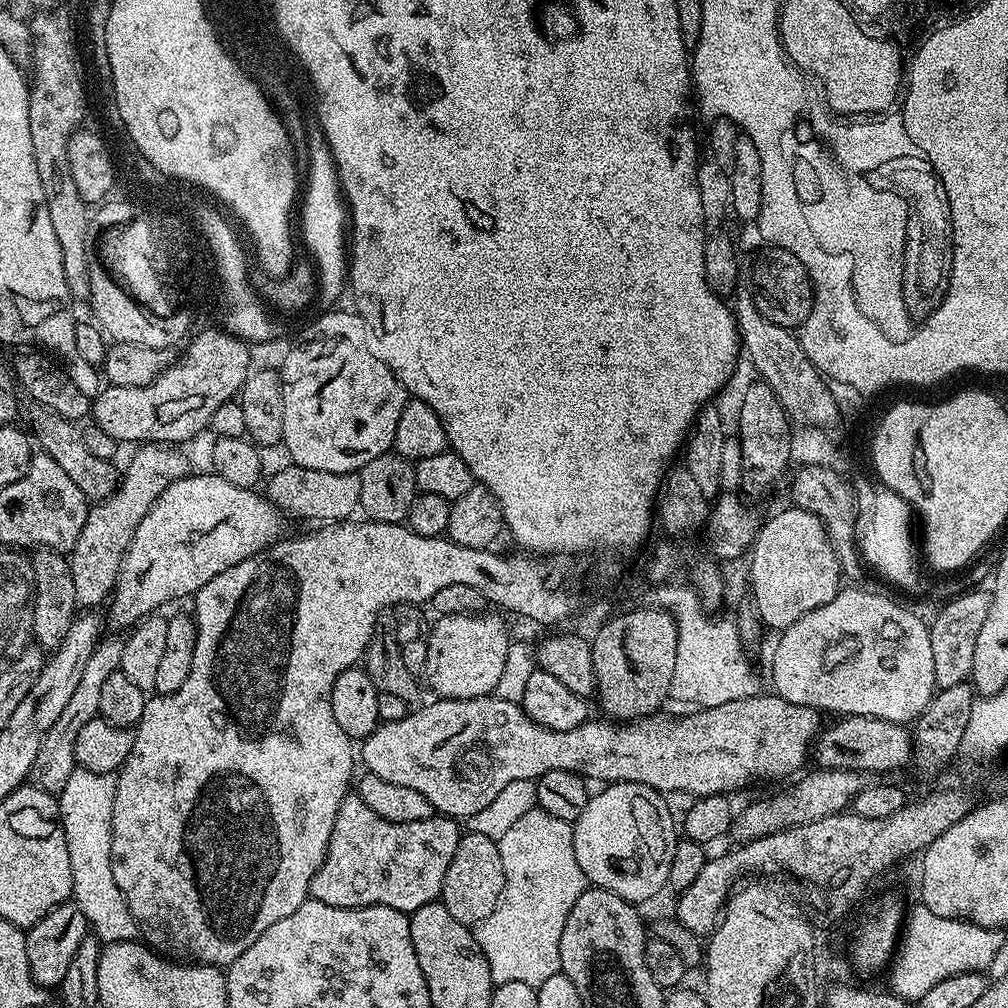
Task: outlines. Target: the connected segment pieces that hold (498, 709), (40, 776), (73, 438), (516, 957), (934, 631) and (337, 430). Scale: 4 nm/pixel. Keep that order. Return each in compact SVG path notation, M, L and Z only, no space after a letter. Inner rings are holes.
M495 694L487 696L479 696L478 698L470 698L469 700L446 700L443 698L433 699L433 704L428 704L425 708L409 711L398 722L390 722L385 720L377 724L376 729L369 736L364 737L358 748L358 756L364 759L364 764L369 773L378 778L386 778L386 782L395 782L398 786L410 786L410 790L418 790L418 794L422 794L422 798L426 798L426 802L430 802L430 806L439 815L450 816L453 818L467 818L478 814L478 810L482 810L485 806L490 806L490 802L494 802L495 796L502 790L502 786L506 786L510 782L518 782L519 780L536 780L542 774L546 774L550 770L570 770L583 774L589 781L600 779L600 782L627 782L629 784L648 784L655 792L661 794L669 794L668 792L689 792L689 797L699 798L701 796L722 796L725 794L733 794L739 788L747 786L751 780L776 780L779 776L795 777L797 773L805 767L804 759L809 759L810 753L813 751L814 744L818 733L821 731L822 720L821 713L815 708L807 708L806 706L798 706L794 702L790 702L787 695L775 694L776 696L764 696L765 694L757 694L750 698L738 698L734 702L726 702L722 706L714 706L713 708L702 708L693 711L693 716L664 716L665 714L653 714L647 718L637 719L635 722L616 723L609 722L607 719L589 718L583 724L574 726L574 730L550 730L536 724L531 718L524 713L523 707L514 701L503 701L502 698Z
M104 638L97 644L94 654L90 654L90 663L86 665L86 671L82 673L82 679L78 682L74 694L70 694L70 702L66 702L66 710L62 710L58 722L54 722L54 726L50 726L50 730L42 742L42 750L38 750L38 758L34 758L30 780L37 788L58 794L66 786L66 782L70 782L70 774L78 767L76 762L78 730L82 730L82 726L86 726L86 722L99 717L98 698L102 695L102 685L106 683L106 678L110 678L110 674L120 670L123 649L123 639L107 640Z
M29 403L28 420L32 423L31 435L43 455L54 458L58 466L62 466L62 474L73 489L76 488L88 499L88 502L99 502L105 500L109 494L116 489L118 483L117 465L110 460L94 458L90 450L81 442L78 428L71 420L64 420L63 416L56 414L54 410L44 405ZM40 443L40 444L39 444Z
M539 806L532 808L530 814L522 814L522 818L502 834L498 843L502 854L504 892L495 910L481 924L475 925L476 941L482 954L486 954L493 985L526 982L526 986L538 989L546 978L554 978L560 972L562 926L566 926L566 918L570 918L574 902L582 898L589 883L582 874L582 866L578 866L578 858L574 858L572 824L562 818L554 818L554 814L546 814Z
M991 591L964 592L961 596L954 597L933 620L930 620L928 633L937 689L958 686L971 677L974 646L978 643L978 633L986 623L986 614L990 614L991 601Z
M328 310L300 336L300 341L288 352L284 368L279 369L284 384L284 439L291 463L310 470L359 473L366 462L389 451L394 442L398 418L410 399L400 380L370 350L368 328L361 316Z

